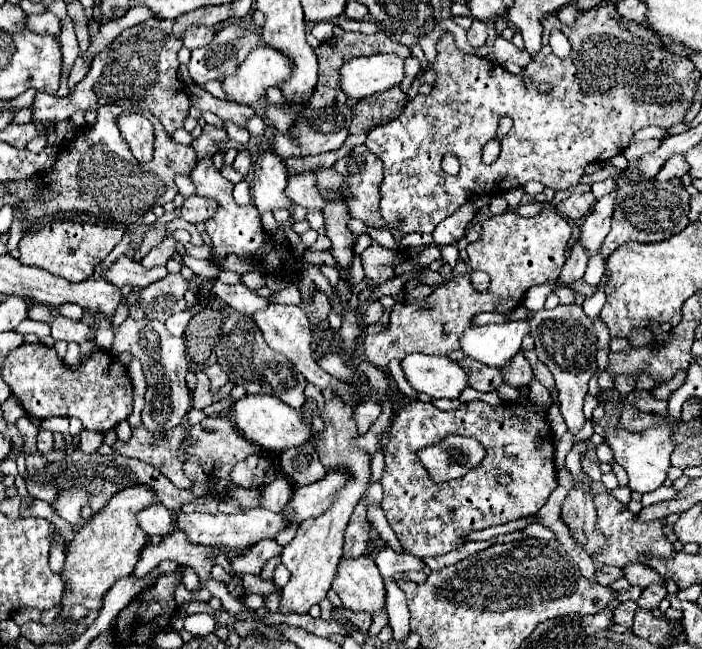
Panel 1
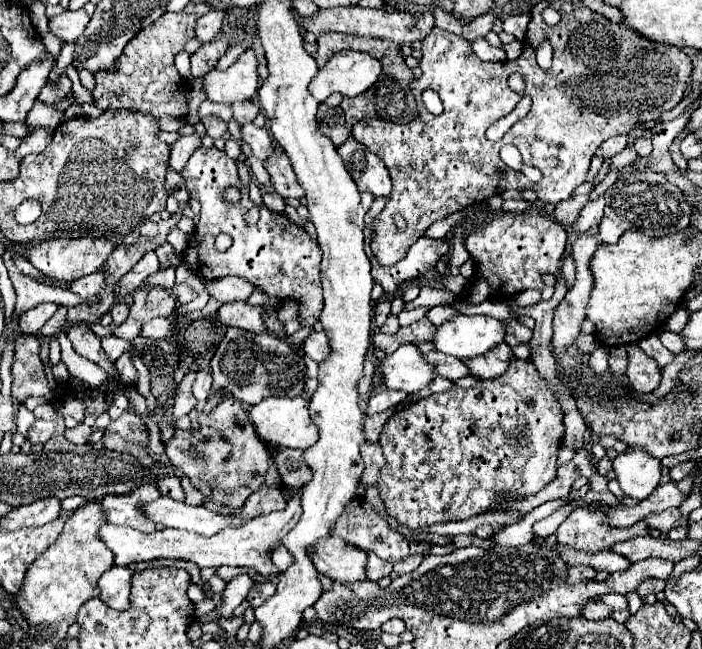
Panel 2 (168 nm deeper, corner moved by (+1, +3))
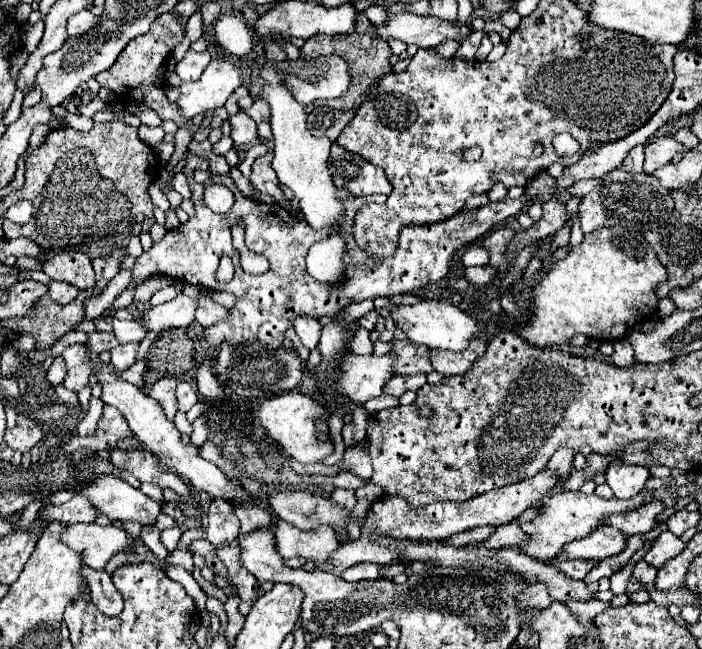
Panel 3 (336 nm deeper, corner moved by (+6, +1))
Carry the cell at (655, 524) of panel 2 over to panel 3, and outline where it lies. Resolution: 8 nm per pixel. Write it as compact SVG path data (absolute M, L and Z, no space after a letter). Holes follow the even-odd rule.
M652 501L646 507L640 507L636 511L628 511L624 515L612 515L606 519L606 525L616 527L618 531L622 531L626 537L636 535L636 533L648 533L656 527L658 523L658 515L664 511L664 503L660 501Z

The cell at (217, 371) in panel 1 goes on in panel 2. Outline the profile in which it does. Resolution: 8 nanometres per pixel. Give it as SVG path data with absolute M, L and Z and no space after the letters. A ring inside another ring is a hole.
M199 371L197 377L195 377L195 383L193 383L193 395L197 401L205 401L207 395L209 395L209 389L211 389L211 373L209 371Z

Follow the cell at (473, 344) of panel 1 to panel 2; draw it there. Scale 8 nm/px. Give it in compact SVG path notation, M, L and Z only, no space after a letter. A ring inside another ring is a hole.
M453 315L449 321L435 327L431 343L441 353L465 359L483 355L485 351L501 343L503 335L503 323L493 317Z

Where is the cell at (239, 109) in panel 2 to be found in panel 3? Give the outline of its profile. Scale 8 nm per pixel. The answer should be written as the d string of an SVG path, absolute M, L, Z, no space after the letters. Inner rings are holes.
M256 99L256 101L252 103L252 107L244 109L244 113L246 113L246 115L250 115L256 123L266 121L266 119L270 117L270 115L268 115L268 105L266 105L262 99Z

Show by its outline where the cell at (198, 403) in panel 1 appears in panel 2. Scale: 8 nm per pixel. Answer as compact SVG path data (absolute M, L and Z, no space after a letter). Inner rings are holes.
M187 371L183 375L183 381L177 385L177 389L173 393L173 417L175 419L181 419L183 415L187 415L195 407L195 403L197 403L197 399L191 393L193 381L195 381L195 373Z

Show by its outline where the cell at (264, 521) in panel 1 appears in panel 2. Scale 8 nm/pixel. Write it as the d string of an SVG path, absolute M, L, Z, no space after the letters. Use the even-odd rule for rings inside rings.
M161 495L159 499L151 503L141 505L139 509L153 523L161 523L165 527L175 527L175 529L187 529L193 533L201 533L205 537L211 537L223 527L235 527L241 523L239 517L219 515L219 513L205 509L203 505L191 507L165 495Z

